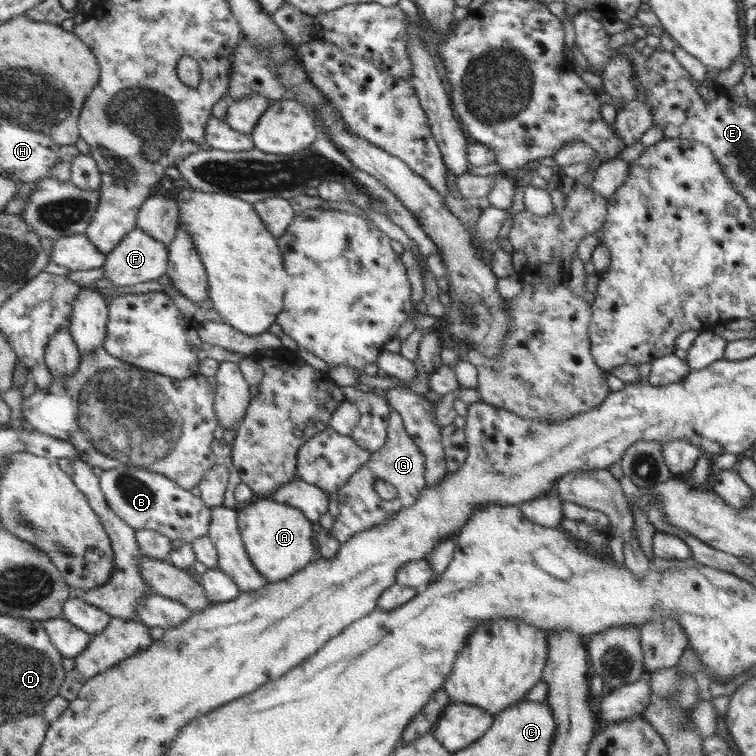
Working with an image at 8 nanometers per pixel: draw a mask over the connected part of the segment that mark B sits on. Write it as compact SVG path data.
M114 467L103 469L100 485L109 507L136 530L156 530L185 543L210 534L212 510L208 504L164 474L141 467Z

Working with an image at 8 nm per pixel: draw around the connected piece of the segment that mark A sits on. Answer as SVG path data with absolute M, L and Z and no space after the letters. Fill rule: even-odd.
M265 497L238 510L238 514L241 536L244 538L249 558L271 583L292 577L312 564L316 532L311 528L313 524L303 511Z

